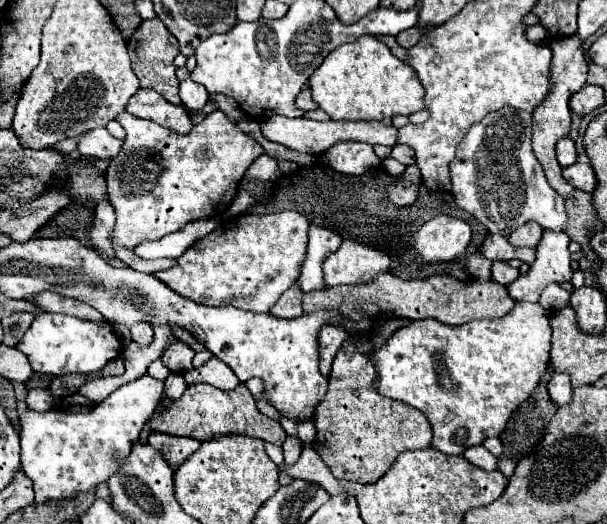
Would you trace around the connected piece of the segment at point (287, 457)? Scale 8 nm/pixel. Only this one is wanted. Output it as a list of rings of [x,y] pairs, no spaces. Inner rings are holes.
[[[288,435],[286,441],[282,443],[282,449],[284,449],[284,461],[286,463],[296,463],[300,453],[302,453],[302,441],[294,435]]]

